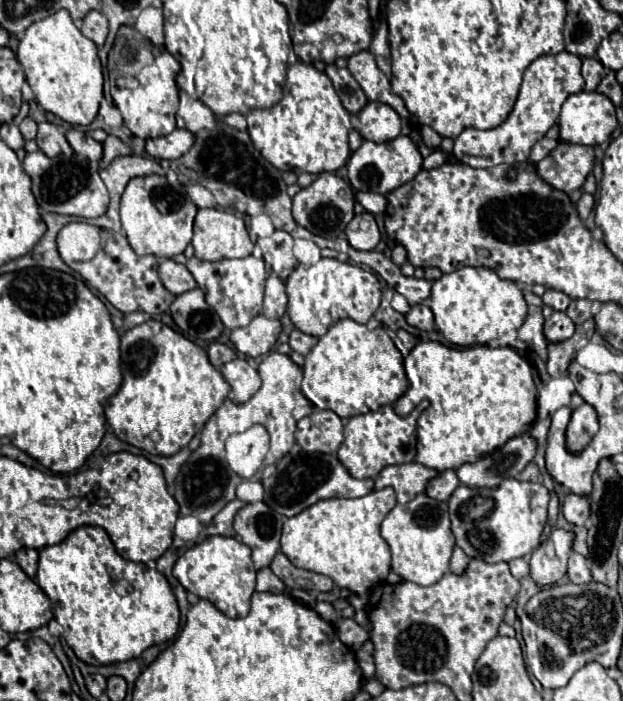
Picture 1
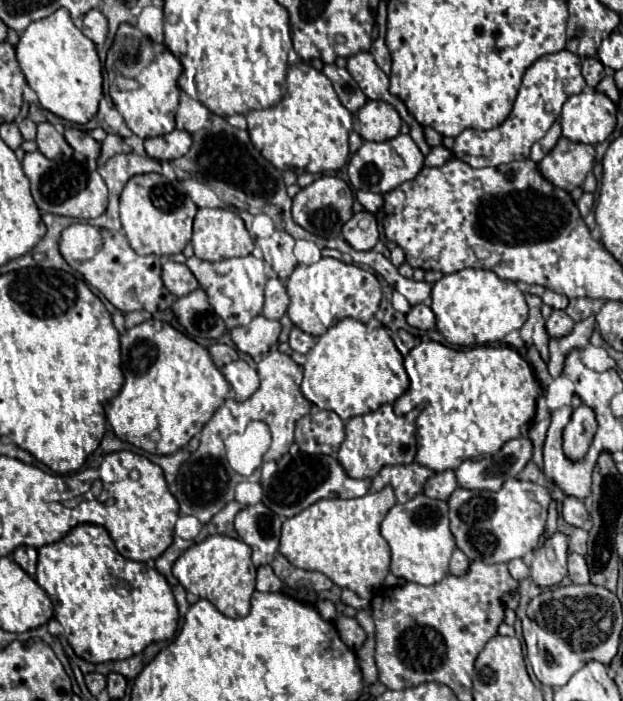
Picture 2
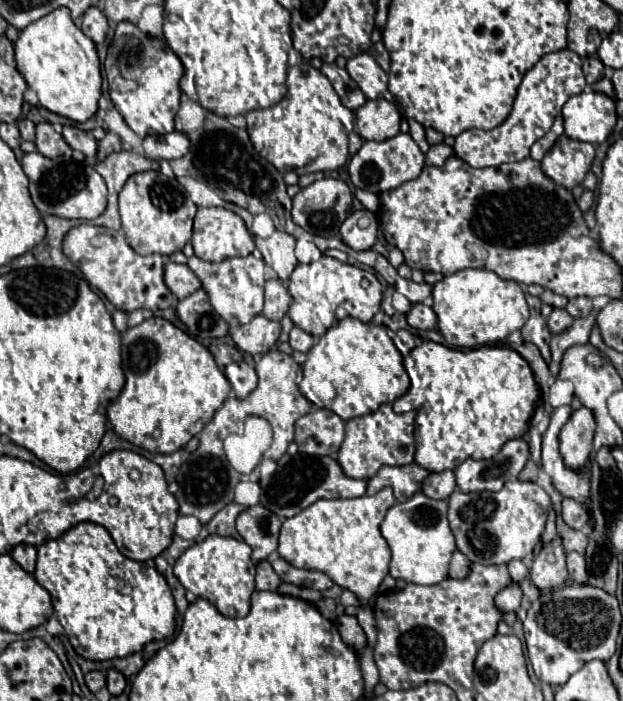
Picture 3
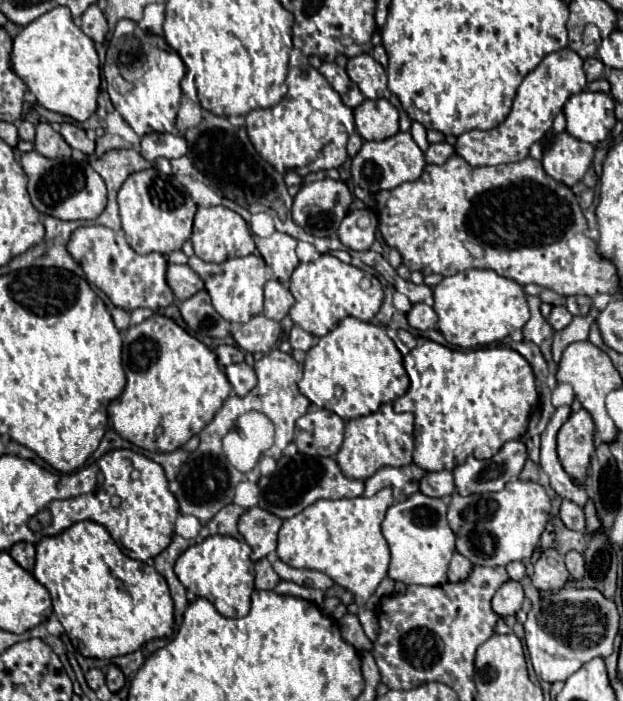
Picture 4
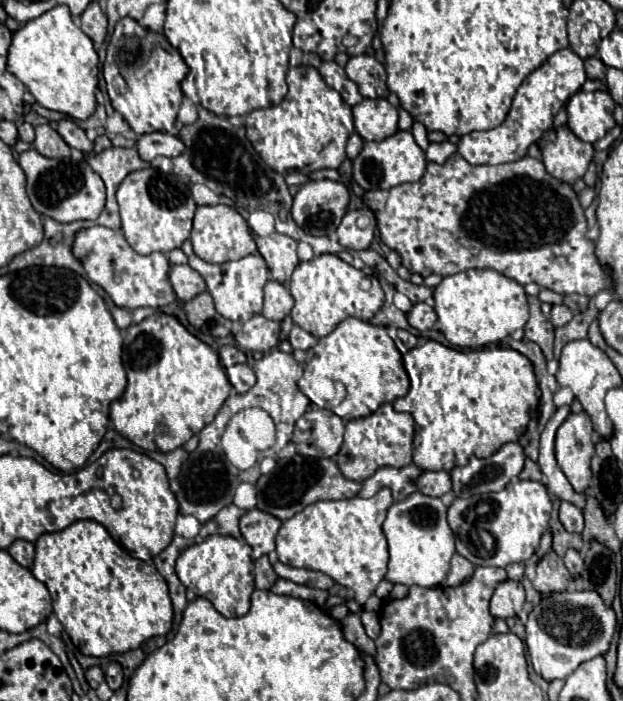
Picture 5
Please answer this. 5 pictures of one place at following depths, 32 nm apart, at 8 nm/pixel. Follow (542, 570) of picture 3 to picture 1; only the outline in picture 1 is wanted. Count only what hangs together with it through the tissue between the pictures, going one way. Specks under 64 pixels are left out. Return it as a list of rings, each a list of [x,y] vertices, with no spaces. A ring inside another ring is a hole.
[[[554,526],[552,534],[532,552],[530,576],[540,586],[552,586],[566,574],[568,556],[576,534]]]

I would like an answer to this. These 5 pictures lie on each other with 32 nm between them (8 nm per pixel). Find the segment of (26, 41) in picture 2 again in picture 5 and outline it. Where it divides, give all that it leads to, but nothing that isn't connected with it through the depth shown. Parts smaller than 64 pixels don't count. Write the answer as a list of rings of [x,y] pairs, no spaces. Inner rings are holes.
[[[54,6],[42,16],[26,22],[12,36],[8,70],[48,110],[62,112],[74,120],[86,120],[96,110],[98,54],[92,40],[72,22],[68,6]]]

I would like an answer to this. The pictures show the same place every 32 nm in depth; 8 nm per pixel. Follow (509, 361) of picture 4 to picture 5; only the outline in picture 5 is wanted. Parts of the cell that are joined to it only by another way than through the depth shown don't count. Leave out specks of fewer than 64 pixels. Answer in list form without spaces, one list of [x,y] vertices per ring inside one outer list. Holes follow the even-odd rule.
[[[424,340],[422,346],[412,348],[404,356],[404,368],[410,376],[410,390],[406,396],[394,400],[394,410],[414,416],[414,464],[422,470],[450,472],[456,466],[464,466],[470,456],[492,456],[502,444],[514,442],[526,432],[530,412],[538,404],[538,384],[532,362],[506,346],[457,350],[434,340]]]

